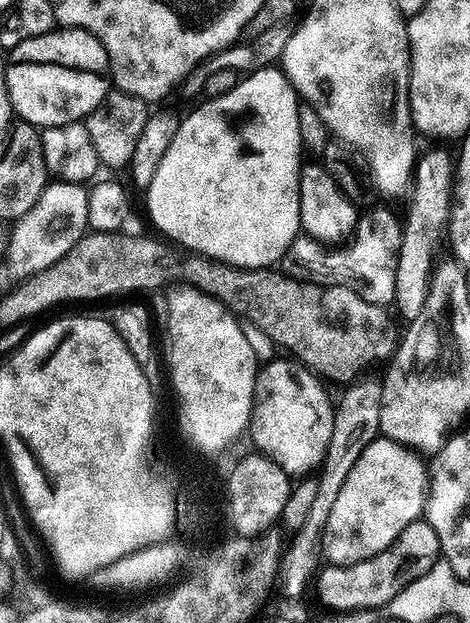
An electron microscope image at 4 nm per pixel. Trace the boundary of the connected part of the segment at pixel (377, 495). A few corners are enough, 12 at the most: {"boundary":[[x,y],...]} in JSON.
{"boundary":[[405,444],[362,450],[322,556],[357,564],[425,515],[430,472]]}

